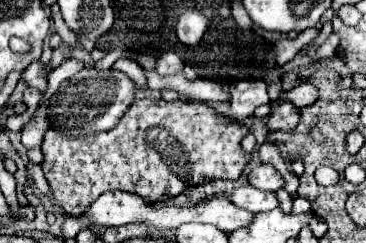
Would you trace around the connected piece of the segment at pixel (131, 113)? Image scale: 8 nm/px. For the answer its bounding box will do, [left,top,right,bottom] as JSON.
[41,98,251,214]

